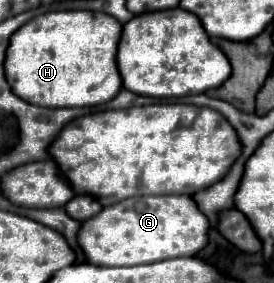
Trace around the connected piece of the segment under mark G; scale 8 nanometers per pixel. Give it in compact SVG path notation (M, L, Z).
M133 196L101 210L81 224L79 246L97 266L133 266L193 256L207 244L209 218L191 196Z

